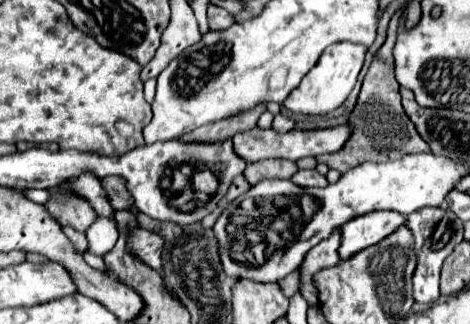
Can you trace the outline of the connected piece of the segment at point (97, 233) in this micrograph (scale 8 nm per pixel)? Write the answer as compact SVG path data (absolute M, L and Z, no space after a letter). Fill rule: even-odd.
M97 217L85 233L89 239L89 251L95 255L105 255L119 239L117 223L111 217Z

